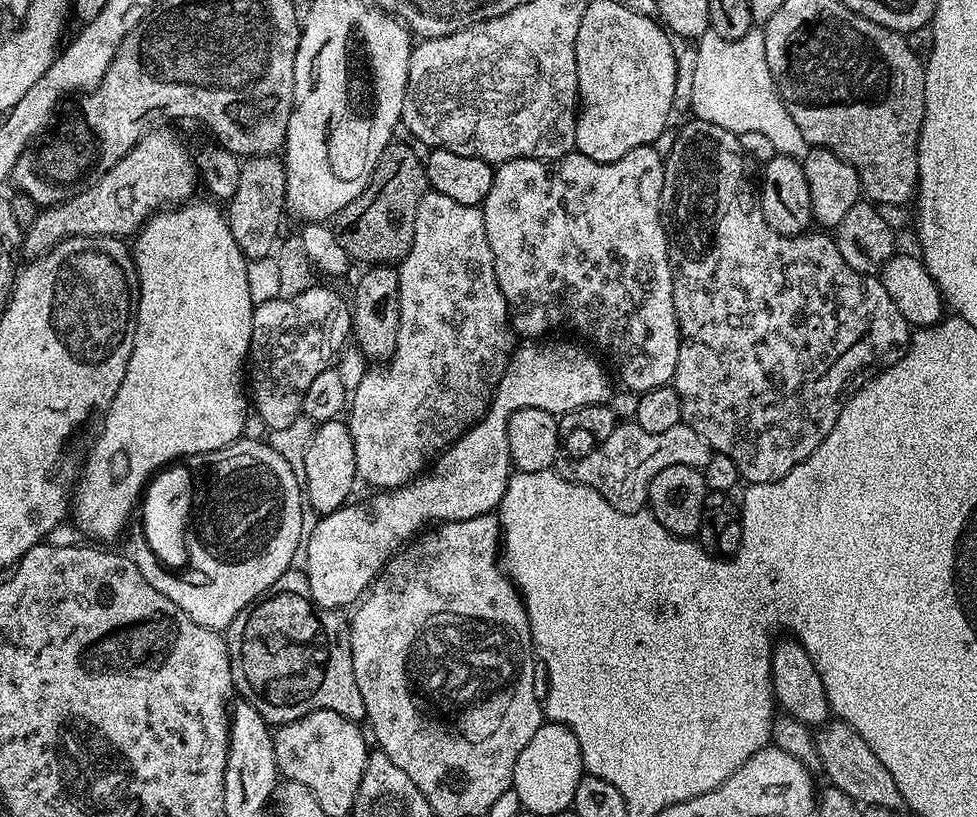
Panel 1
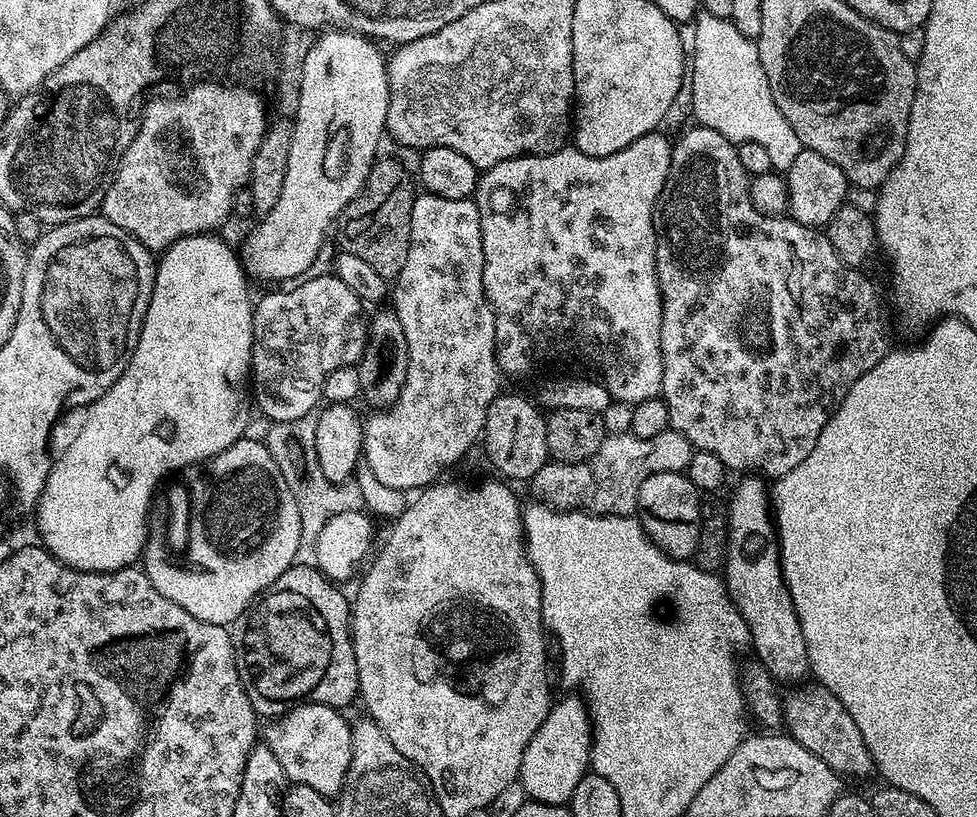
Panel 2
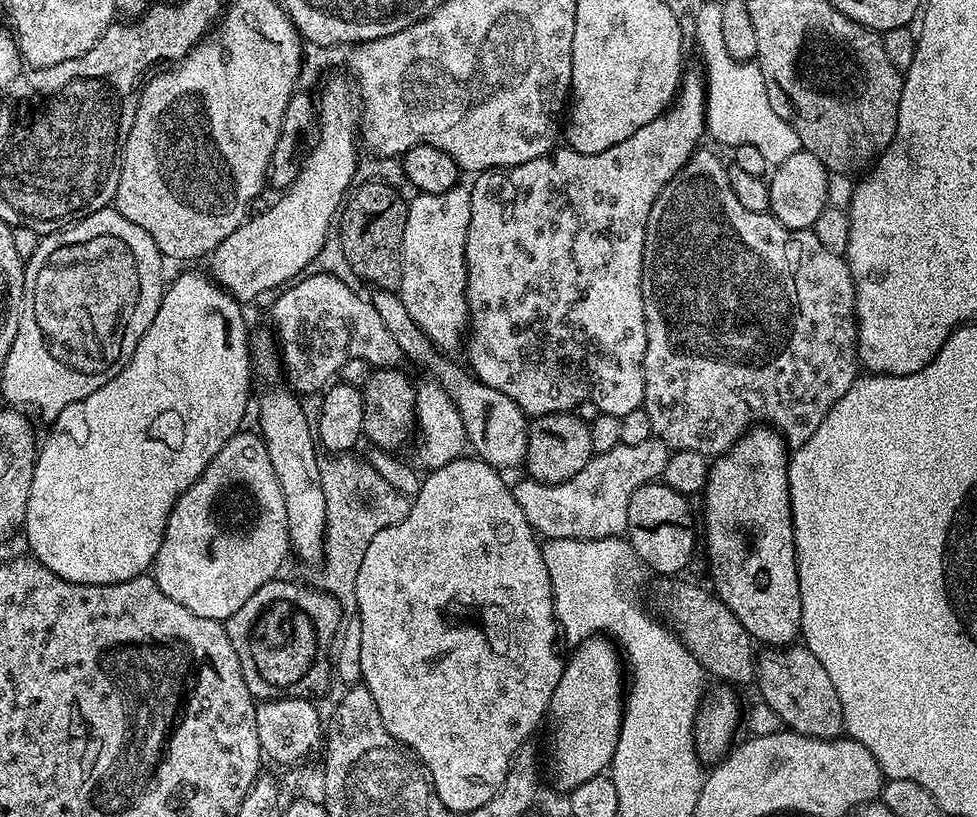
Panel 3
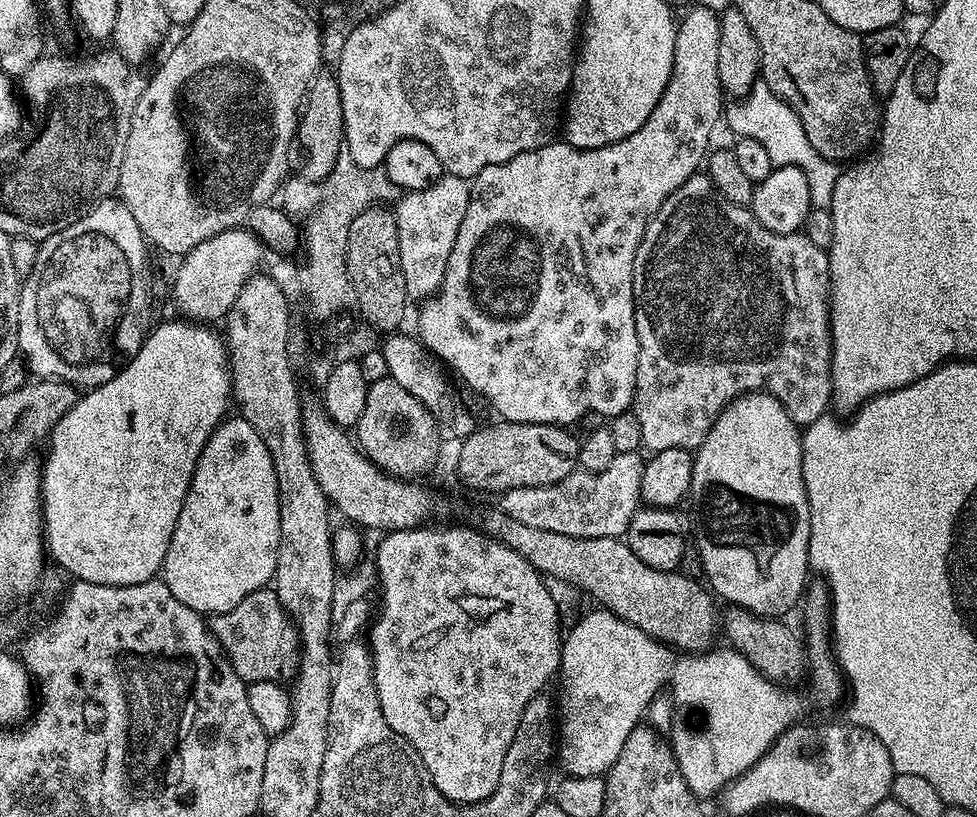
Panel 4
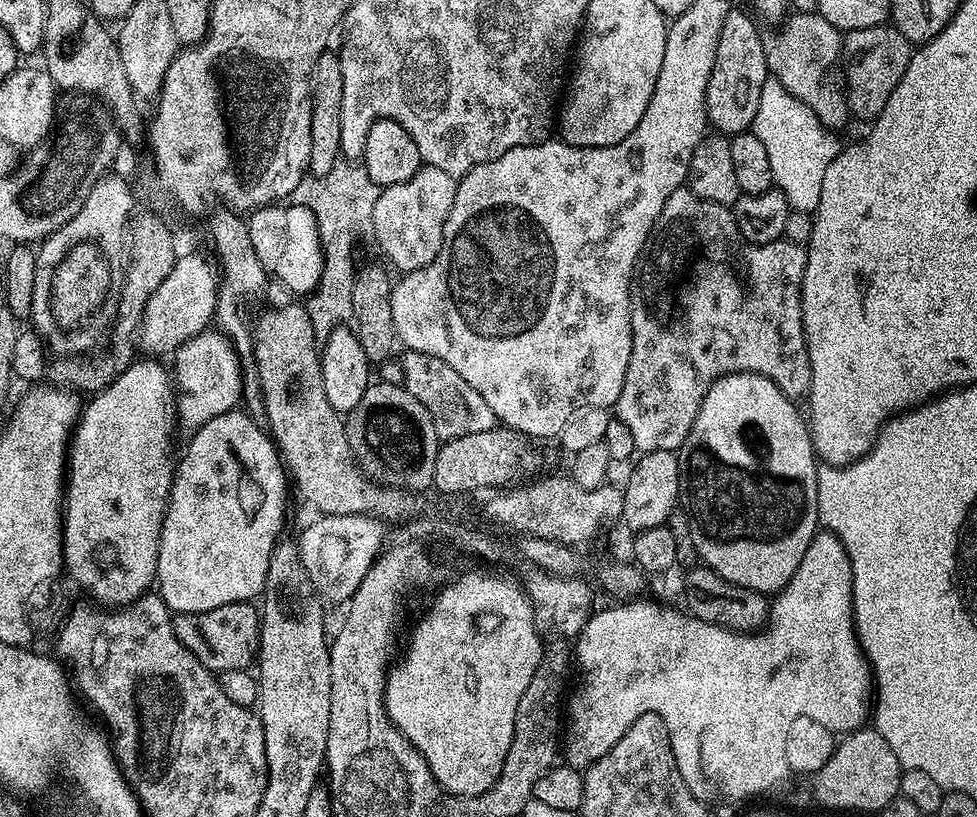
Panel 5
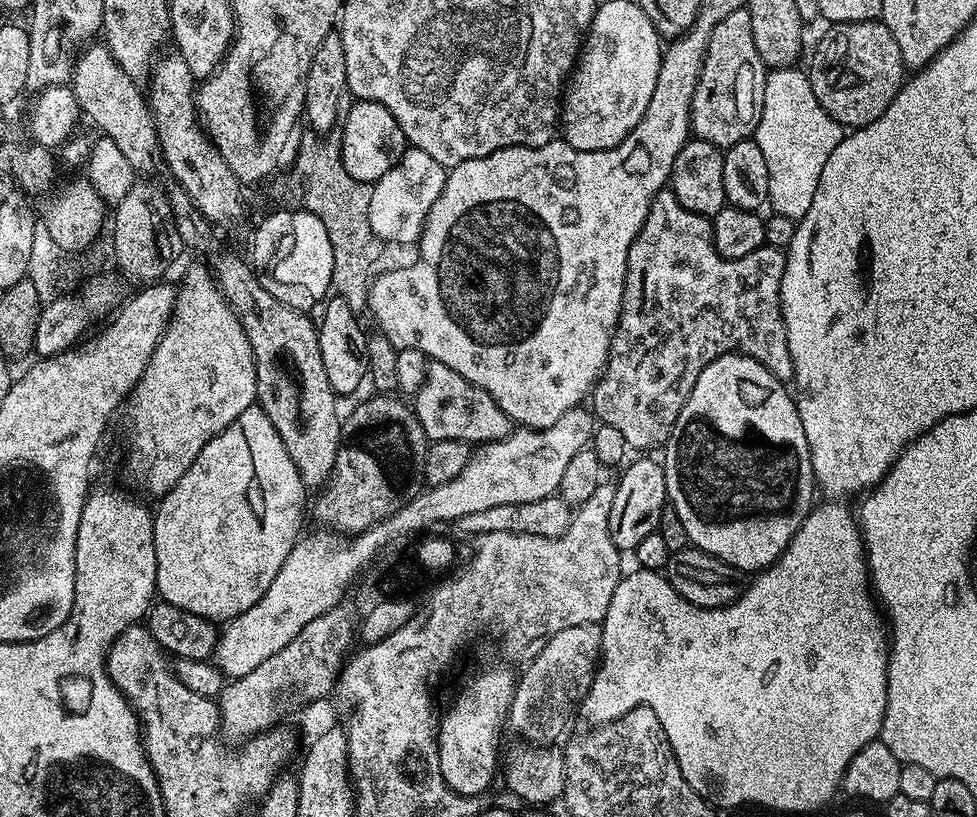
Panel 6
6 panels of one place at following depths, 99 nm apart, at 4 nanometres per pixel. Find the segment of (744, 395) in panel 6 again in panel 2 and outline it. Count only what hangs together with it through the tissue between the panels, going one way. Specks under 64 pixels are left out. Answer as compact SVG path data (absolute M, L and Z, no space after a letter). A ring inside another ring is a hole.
M756 474L745 475L741 480L744 481L737 486L732 501L726 504L728 549L724 555L722 576L728 585L728 595L752 635L750 648L753 653L756 651L755 659L766 666L777 685L796 686L805 679L804 675L809 675L810 665L806 638L788 593L784 572L780 569L780 541L776 538L770 488Z

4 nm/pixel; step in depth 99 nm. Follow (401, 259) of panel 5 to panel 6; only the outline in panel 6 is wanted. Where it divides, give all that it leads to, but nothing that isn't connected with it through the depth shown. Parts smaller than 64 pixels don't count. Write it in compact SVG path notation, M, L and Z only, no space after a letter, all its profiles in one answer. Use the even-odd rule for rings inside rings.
M405 147L402 158L382 178L371 185L370 226L382 242L415 245L424 232L424 223L430 214L430 206L438 202L448 172L426 150Z

